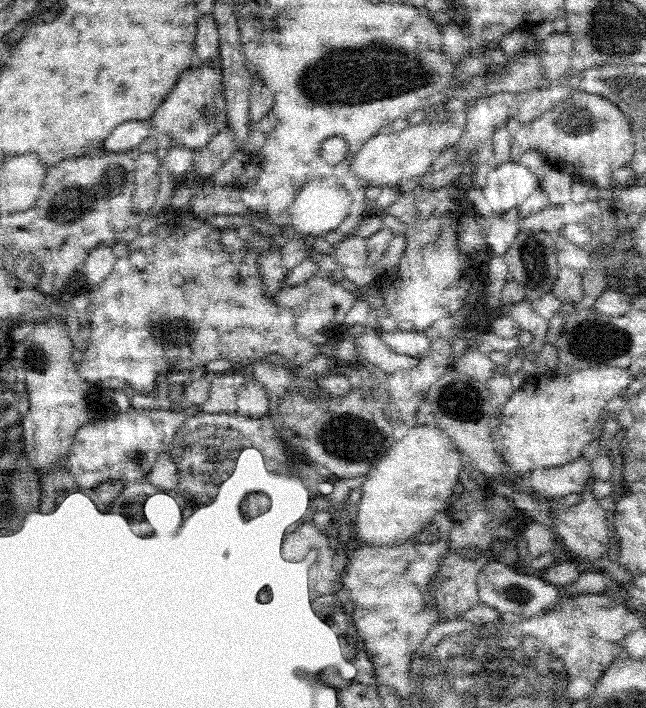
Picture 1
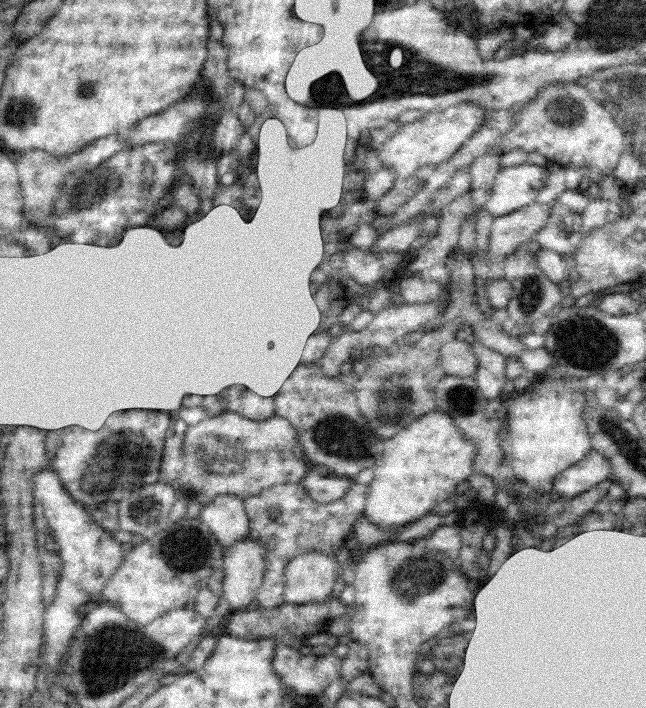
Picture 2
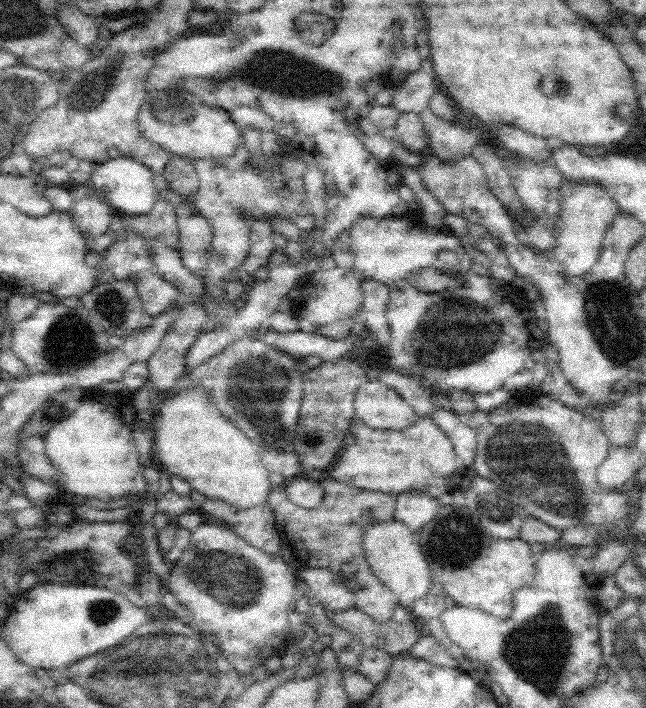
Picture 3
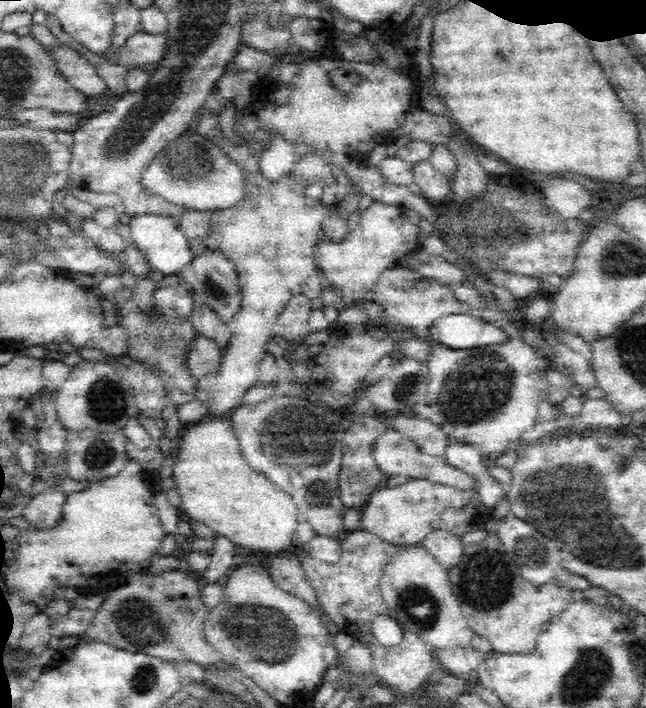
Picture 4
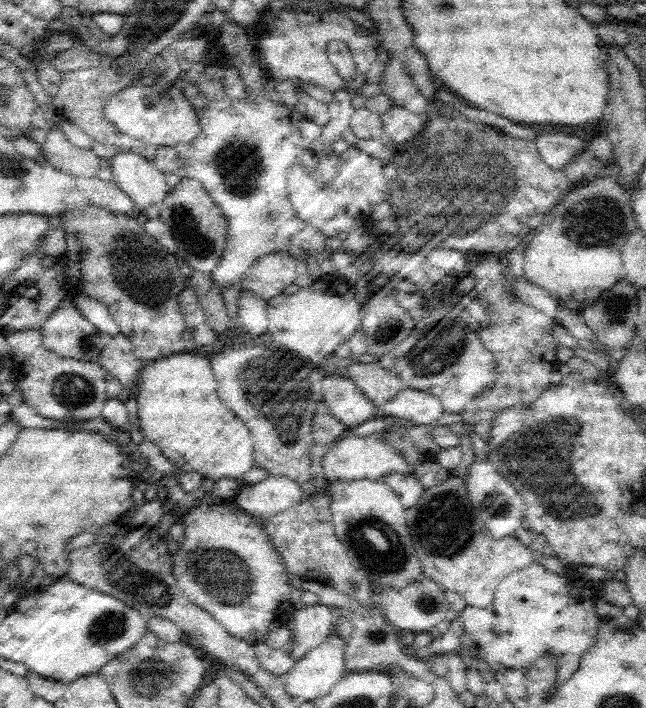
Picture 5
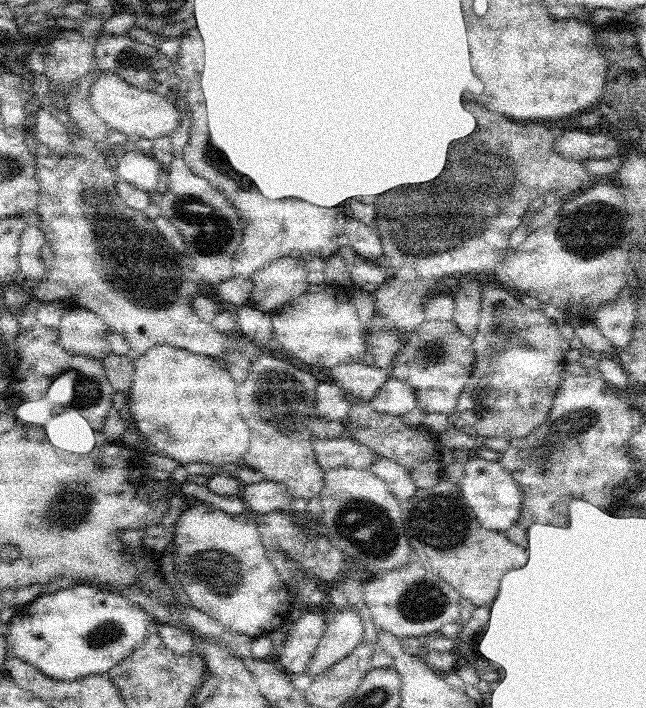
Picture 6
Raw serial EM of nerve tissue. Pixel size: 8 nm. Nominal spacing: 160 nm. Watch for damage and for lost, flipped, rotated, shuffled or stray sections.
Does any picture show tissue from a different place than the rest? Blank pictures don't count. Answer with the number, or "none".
none

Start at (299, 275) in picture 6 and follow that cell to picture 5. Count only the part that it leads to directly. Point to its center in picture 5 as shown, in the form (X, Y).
(276, 271)

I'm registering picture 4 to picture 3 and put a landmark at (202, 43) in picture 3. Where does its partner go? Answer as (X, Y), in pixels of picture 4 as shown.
(222, 99)

